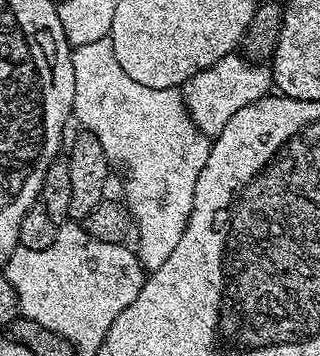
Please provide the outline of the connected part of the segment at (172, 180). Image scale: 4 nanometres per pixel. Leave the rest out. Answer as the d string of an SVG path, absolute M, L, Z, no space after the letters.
M110 38L78 45L73 50L73 67L75 100L72 117L75 122L77 118L81 128L94 134L99 144L103 144L103 152L109 157L110 163L117 165L118 162L125 169L123 202L135 223L135 253L144 269L152 272L171 257L171 252L175 252L187 228L195 200L195 180L199 180L199 172L203 172L203 164L207 164L210 135L193 123L180 89L147 88L131 80L131 76L119 68L119 60L115 60L115 48Z

